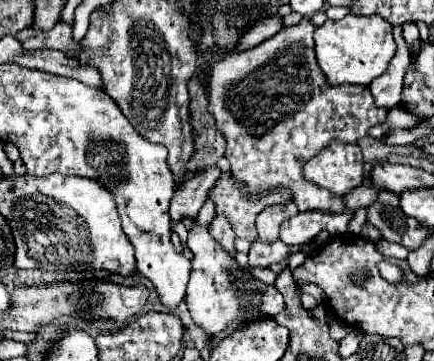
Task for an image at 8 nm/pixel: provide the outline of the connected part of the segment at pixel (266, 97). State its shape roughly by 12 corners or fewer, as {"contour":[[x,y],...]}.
{"contour":[[303,18],[213,64],[209,110],[245,194],[301,212],[345,196],[301,164],[385,122],[327,84]]}

